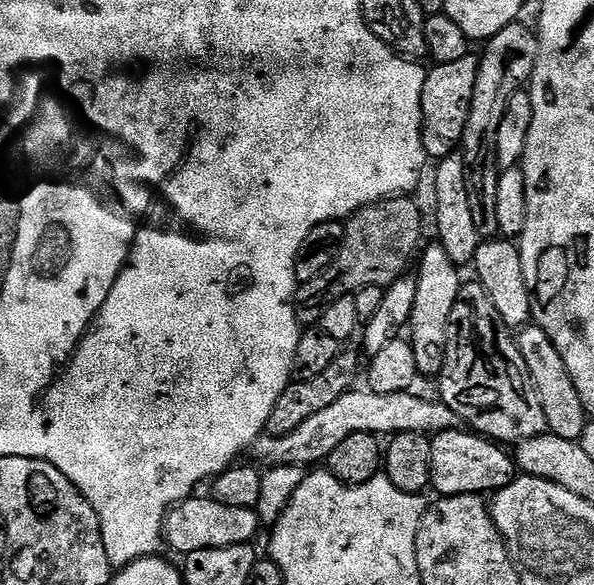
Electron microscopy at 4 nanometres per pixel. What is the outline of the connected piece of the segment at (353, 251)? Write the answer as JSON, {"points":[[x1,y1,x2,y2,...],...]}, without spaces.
{"points":[[408,195,387,197,384,201,376,201,365,209,359,209,347,218,342,247,334,263,330,263,330,267,326,267,322,275,303,282,297,288,294,304,300,326,319,326,324,309,330,307,334,299,353,296,362,287,393,285,409,272,422,245,420,209,411,201,412,199]]}

